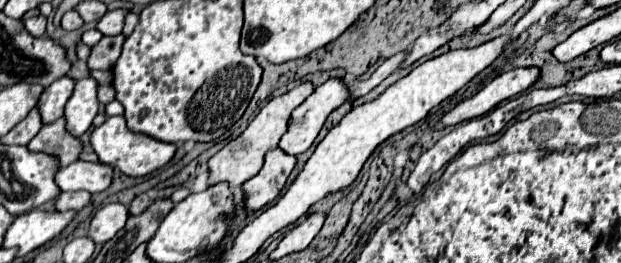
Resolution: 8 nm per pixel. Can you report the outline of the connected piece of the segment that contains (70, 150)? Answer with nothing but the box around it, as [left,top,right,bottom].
[28,117,82,167]

